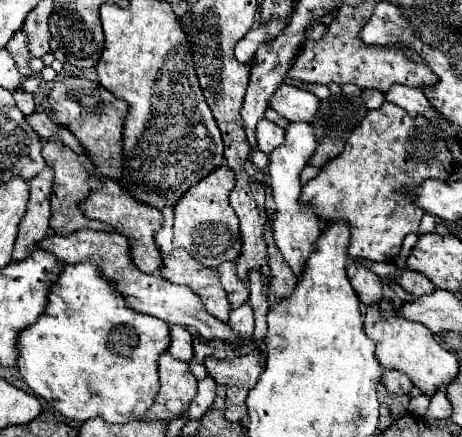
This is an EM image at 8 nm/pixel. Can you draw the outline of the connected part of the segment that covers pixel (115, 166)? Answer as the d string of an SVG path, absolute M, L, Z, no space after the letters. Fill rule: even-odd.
M61 70L59 72L59 78L53 82L53 88L49 92L49 104L51 104L51 110L53 110L53 118L57 124L69 128L77 140L83 144L83 148L87 150L89 158L97 164L97 172L103 174L105 178L121 178L121 164L123 164L123 146L121 146L121 140L123 140L123 120L127 116L127 104L125 100L119 100L115 98L99 80L95 80L93 76L85 78L83 72L81 76L71 72L71 70Z

